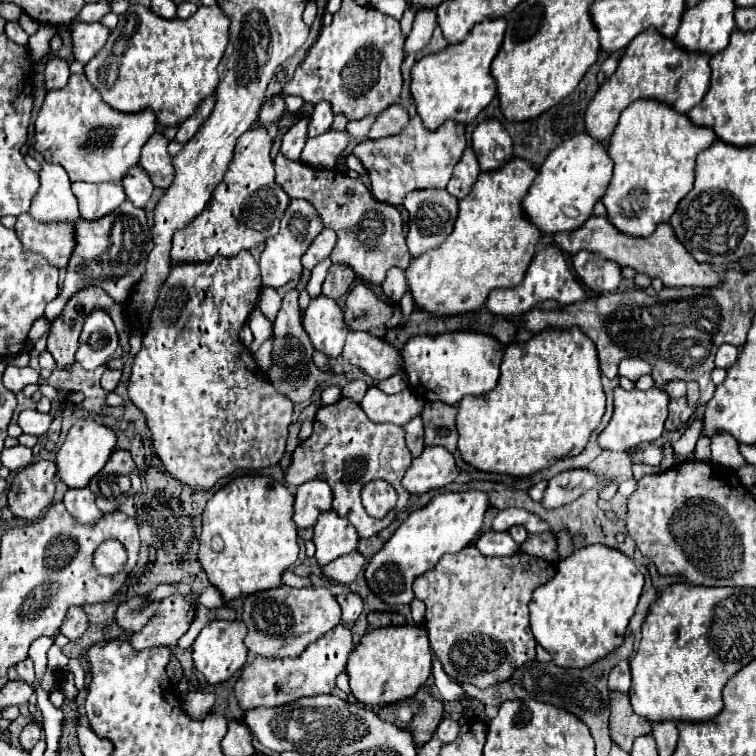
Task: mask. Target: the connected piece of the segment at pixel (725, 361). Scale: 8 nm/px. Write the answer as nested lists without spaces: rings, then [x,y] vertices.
[[[722,344],[716,354],[716,366],[728,370],[730,366],[734,366],[734,360],[738,360],[738,348],[734,348],[730,344]]]

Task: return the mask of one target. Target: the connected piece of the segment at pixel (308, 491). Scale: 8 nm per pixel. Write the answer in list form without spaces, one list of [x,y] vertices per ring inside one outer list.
[[[310,480],[296,488],[294,522],[298,528],[312,528],[318,514],[332,508],[332,490],[324,480]]]

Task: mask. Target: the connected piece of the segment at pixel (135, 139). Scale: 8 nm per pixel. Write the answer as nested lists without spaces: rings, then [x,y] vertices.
[[[72,74],[68,84],[62,90],[50,90],[44,98],[44,104],[36,116],[34,122],[34,150],[44,156],[46,162],[60,164],[68,176],[70,182],[82,180],[82,182],[120,182],[126,172],[138,164],[140,148],[146,144],[146,140],[156,130],[156,116],[152,110],[142,110],[136,114],[122,114],[114,108],[106,106],[102,102],[98,90],[94,90],[86,78],[86,74]]]

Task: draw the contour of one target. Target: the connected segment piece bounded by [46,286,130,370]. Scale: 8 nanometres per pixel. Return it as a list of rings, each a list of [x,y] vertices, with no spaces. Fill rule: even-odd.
[[[88,286],[88,288],[82,288],[80,292],[76,292],[70,302],[66,304],[66,308],[62,310],[62,314],[52,322],[50,326],[50,332],[48,332],[48,344],[46,344],[46,350],[54,356],[56,360],[56,368],[66,368],[66,366],[72,366],[74,364],[74,354],[78,350],[78,336],[82,332],[82,324],[86,320],[86,314],[90,314],[90,310],[94,310],[94,306],[102,306],[102,310],[106,310],[116,326],[118,335],[119,335],[119,344],[123,347],[124,356],[129,351],[129,321],[125,312],[122,312],[122,306],[116,304],[110,296],[106,296],[100,286]],[[122,332],[122,334],[120,334]]]

